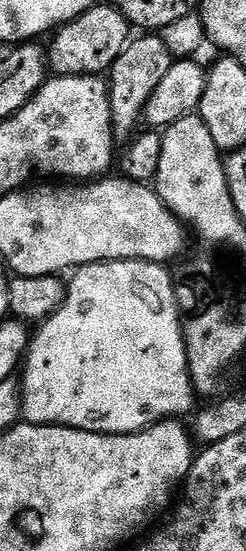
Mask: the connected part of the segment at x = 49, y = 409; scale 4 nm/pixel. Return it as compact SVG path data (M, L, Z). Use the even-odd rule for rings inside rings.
M132 260L94 262L70 275L63 303L34 331L21 367L22 417L28 423L72 426L98 434L132 434L154 422L178 419L197 401L187 367L175 284L167 270L158 262Z

